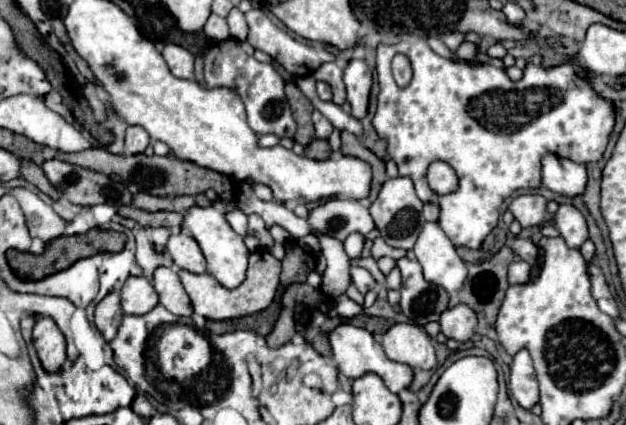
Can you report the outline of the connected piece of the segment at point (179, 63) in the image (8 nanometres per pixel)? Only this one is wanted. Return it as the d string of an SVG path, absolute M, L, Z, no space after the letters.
M167 44L163 50L163 58L169 70L183 80L193 80L193 54L177 44Z

